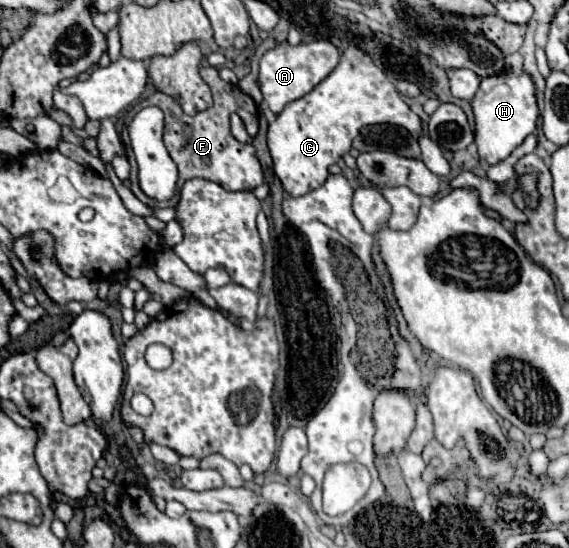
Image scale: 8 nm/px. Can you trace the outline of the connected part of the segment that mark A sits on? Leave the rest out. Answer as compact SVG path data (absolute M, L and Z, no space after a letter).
M311 41L307 45L289 45L279 43L275 49L267 51L259 61L259 89L263 93L265 105L271 109L273 115L279 115L283 107L295 99L301 99L315 85L319 85L339 63L339 51L331 41Z

